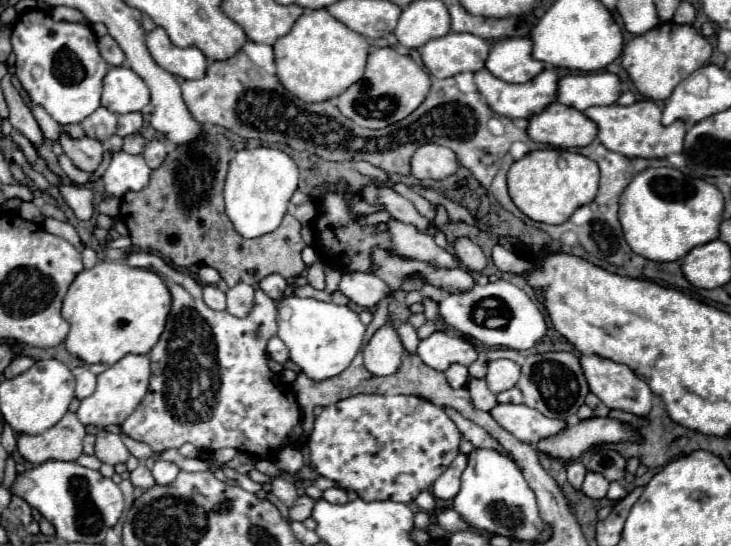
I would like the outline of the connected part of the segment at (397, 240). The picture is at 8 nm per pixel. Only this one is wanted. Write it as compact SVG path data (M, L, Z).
M389 218L387 234L391 238L391 252L401 258L427 262L431 264L431 268L441 268L441 270L459 266L459 260L451 252L439 248L433 236L419 232L417 228L413 228L413 224L405 224L401 220Z

